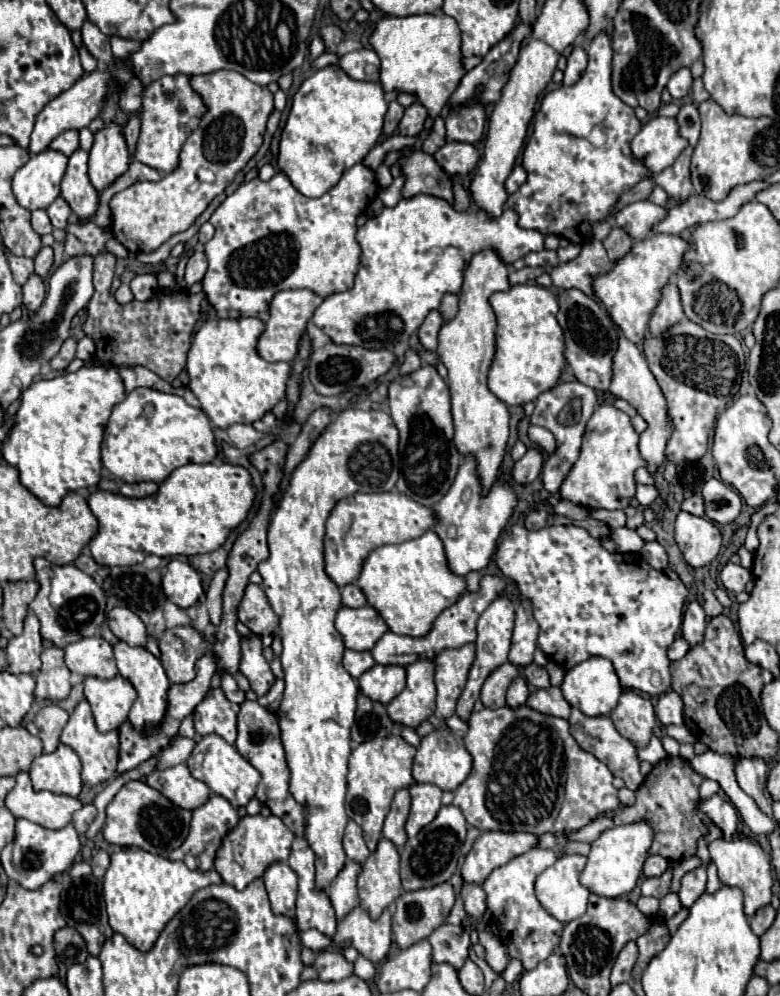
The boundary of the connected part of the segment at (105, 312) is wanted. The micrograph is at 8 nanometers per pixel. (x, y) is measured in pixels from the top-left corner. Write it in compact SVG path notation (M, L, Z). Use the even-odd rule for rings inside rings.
M100 252L94 258L94 296L86 306L84 334L94 340L98 346L104 344L104 350L110 352L110 358L98 358L94 354L94 362L100 366L116 366L116 368L132 368L144 366L158 374L162 380L172 382L186 366L186 354L192 342L192 332L196 320L200 316L200 304L204 300L204 292L190 294L182 292L158 292L146 302L130 302L118 304L112 296L112 276L114 276L114 256L108 252Z

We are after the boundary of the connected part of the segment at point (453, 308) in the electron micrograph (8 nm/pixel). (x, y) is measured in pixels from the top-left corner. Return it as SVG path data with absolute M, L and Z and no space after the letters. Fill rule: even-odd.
M446 294L442 298L442 304L440 304L438 310L440 310L444 322L450 322L456 316L456 312L458 312L458 296L456 294Z

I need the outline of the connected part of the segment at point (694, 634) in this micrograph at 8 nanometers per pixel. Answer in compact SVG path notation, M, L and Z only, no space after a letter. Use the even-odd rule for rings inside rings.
M698 600L690 602L686 612L684 612L684 620L682 620L682 636L690 642L690 646L702 642L702 634L706 630L706 614L704 608Z

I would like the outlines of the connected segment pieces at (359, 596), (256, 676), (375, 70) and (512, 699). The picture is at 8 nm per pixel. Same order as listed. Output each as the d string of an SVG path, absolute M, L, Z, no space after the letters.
M348 584L348 586L342 588L342 604L350 606L350 608L366 606L366 596L356 584Z
M258 636L250 638L250 642L242 642L240 672L248 678L250 688L256 692L256 696L264 696L274 684L276 678L270 670L270 664L262 656L262 642Z
M362 48L342 56L338 60L338 66L354 80L378 82L378 76L380 76L380 58L370 48Z
M518 676L518 678L512 682L512 686L508 688L506 704L516 710L516 708L520 708L520 706L526 702L526 698L528 698L528 684L526 684L526 680L524 680L522 676Z

